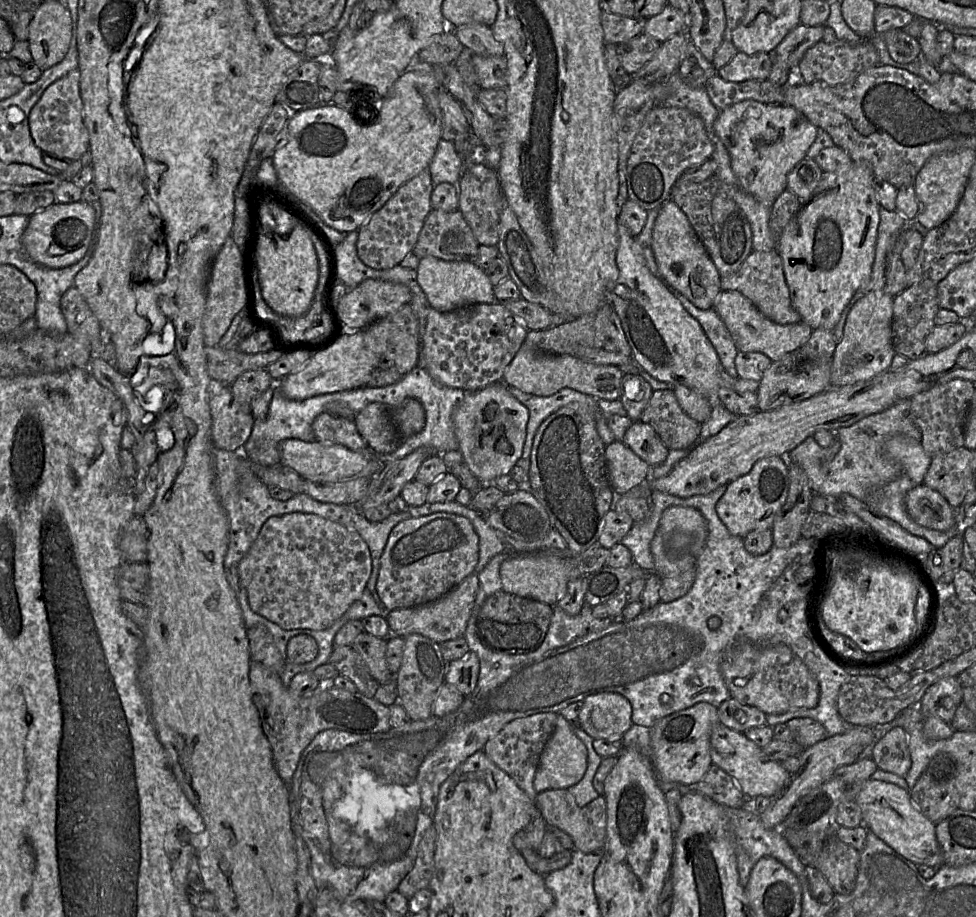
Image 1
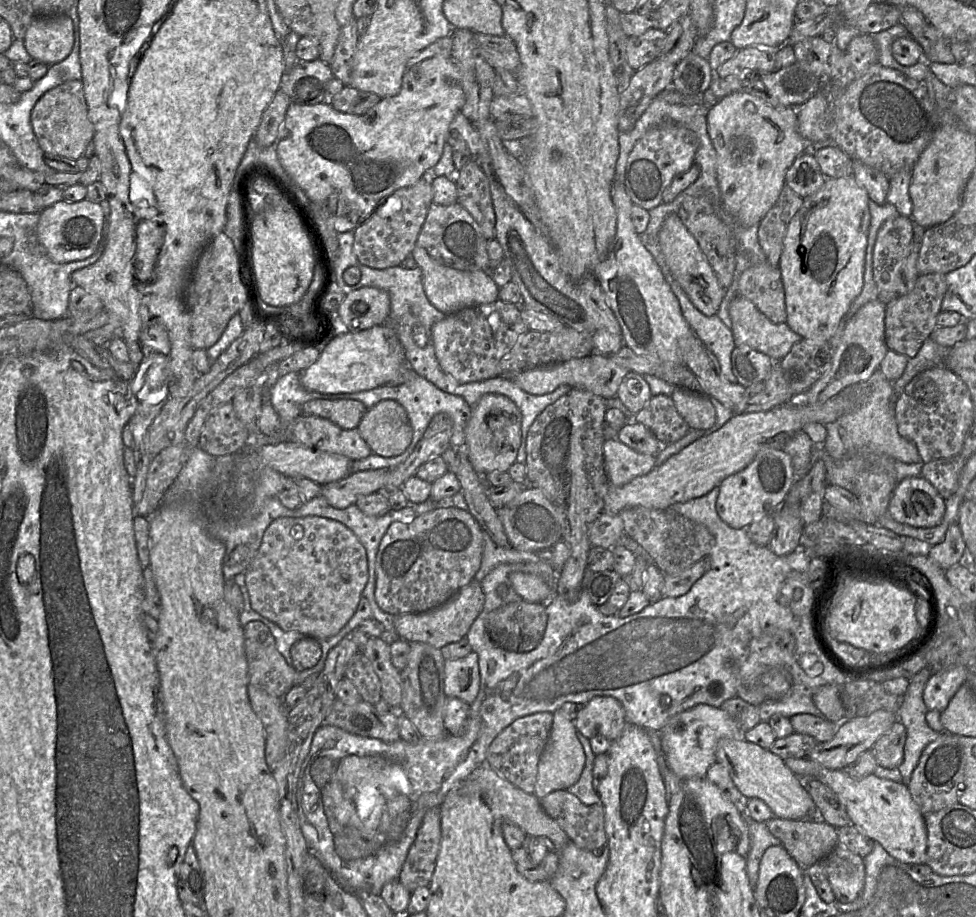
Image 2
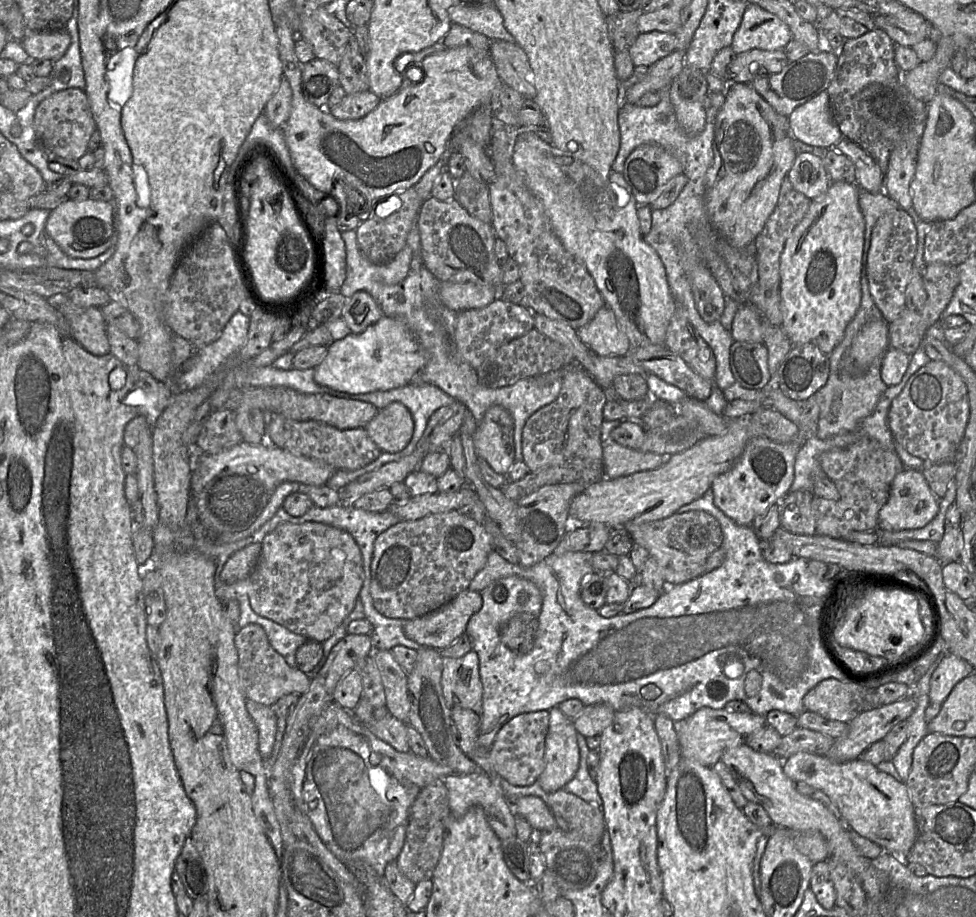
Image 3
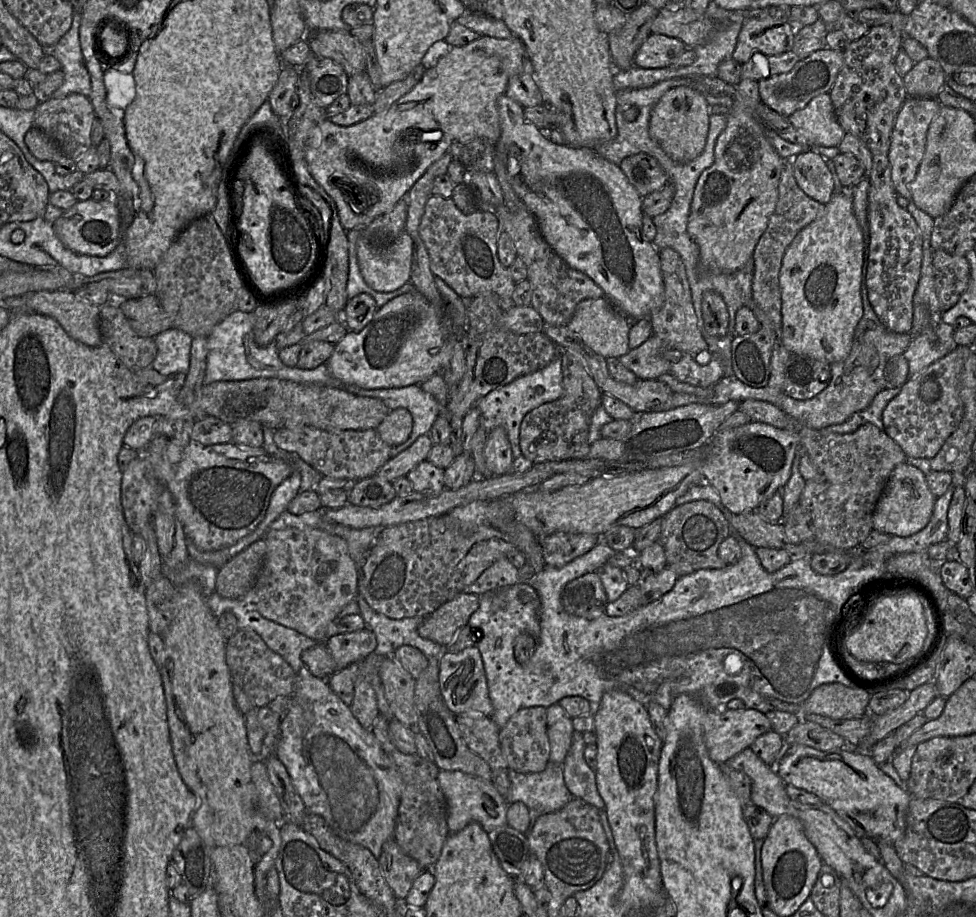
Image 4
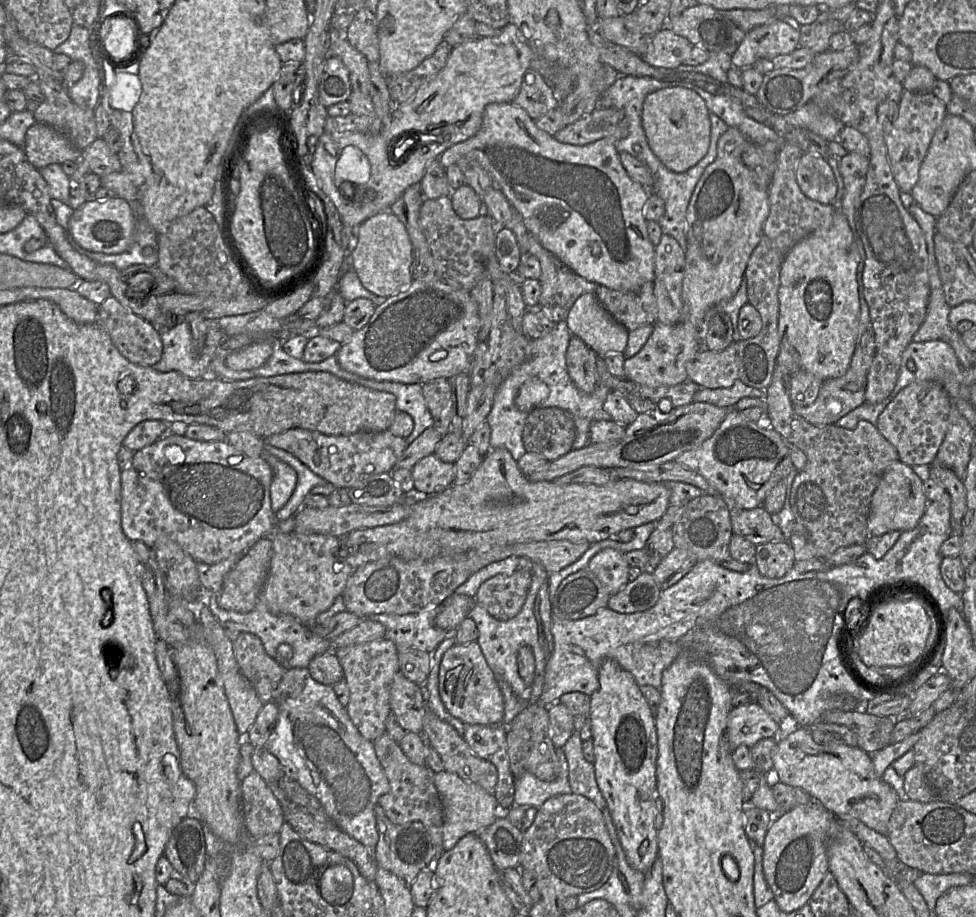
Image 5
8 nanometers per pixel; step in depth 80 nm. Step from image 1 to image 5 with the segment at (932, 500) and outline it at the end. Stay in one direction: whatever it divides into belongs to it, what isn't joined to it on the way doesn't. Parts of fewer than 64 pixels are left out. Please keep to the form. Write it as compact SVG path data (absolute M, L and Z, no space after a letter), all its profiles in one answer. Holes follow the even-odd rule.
M897 460L884 471L874 491L870 503L867 529L870 536L881 536L891 531L907 531L915 528L925 509L928 500L923 489L924 482L913 471L911 466Z

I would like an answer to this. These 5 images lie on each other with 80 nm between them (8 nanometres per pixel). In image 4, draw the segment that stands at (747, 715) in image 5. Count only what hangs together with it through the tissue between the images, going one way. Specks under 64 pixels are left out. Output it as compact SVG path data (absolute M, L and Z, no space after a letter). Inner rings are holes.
M722 708L719 710L707 710L703 716L704 741L709 757L717 764L726 764L729 759L741 752L762 734L772 730L767 716L755 709L745 708L731 710Z

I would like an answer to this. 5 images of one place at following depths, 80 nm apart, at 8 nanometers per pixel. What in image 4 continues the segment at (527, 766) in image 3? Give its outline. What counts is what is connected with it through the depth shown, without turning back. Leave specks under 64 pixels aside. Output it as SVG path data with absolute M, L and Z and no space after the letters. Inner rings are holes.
M528 707L515 713L501 728L499 742L508 767L519 773L541 773L549 763L550 743L547 734L547 708Z

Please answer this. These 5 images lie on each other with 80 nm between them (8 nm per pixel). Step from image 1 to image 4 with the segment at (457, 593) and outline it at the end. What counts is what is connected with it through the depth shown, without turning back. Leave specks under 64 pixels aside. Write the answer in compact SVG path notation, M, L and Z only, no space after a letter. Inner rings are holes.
M461 592L442 604L437 610L433 611L418 627L418 634L425 639L429 639L444 647L454 640L458 631L468 624L470 616L479 608L479 595Z

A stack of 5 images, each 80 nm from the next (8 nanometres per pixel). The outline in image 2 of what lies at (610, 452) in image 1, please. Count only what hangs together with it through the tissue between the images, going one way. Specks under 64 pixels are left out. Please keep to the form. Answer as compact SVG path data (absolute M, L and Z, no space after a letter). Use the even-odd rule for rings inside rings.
M608 439L604 441L603 455L605 470L612 486L623 486L636 477L648 474L656 465L656 455L648 455L636 452L618 439Z

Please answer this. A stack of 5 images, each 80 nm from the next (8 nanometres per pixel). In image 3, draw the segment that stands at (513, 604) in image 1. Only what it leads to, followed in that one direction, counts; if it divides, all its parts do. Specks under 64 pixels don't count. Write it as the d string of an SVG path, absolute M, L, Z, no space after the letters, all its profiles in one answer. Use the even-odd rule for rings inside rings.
M519 613L501 627L500 637L515 654L527 655L534 648L538 628L537 617L530 613Z

